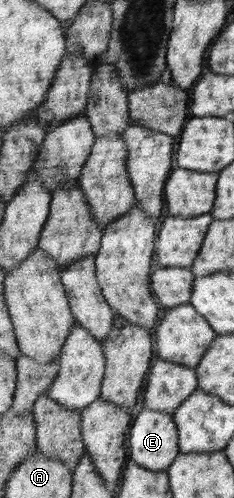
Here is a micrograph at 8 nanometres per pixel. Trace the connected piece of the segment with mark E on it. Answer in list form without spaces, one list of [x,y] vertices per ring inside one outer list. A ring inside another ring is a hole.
[[[143,408],[133,420],[132,433],[129,438],[129,449],[132,459],[148,470],[164,470],[171,468],[179,456],[179,427],[173,414]]]

